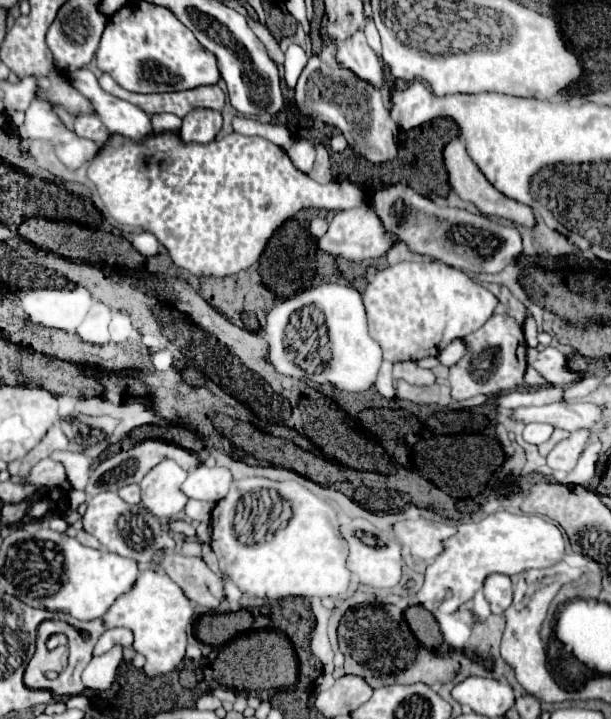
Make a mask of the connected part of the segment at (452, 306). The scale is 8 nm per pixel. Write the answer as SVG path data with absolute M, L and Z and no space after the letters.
M387 255L391 259L389 268L381 270L365 288L363 302L369 318L369 336L379 342L383 358L389 362L419 360L421 354L439 354L449 342L463 338L479 330L493 314L497 298L481 284L473 282L465 272L438 262L424 262L424 259L408 259L408 255Z

